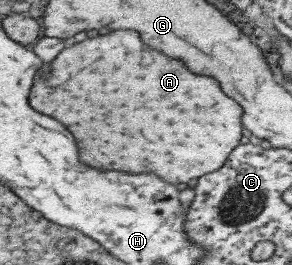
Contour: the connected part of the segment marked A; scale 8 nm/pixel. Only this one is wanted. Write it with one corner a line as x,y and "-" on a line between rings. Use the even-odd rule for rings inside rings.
114,31
66,47
56,61
46,63
38,71
36,87
32,89
32,107
60,119
76,135
82,153
80,159
84,159
86,165
134,175
156,173
176,186
220,169
242,137
240,105
228,99
214,79
194,75
182,61
146,49
136,31

